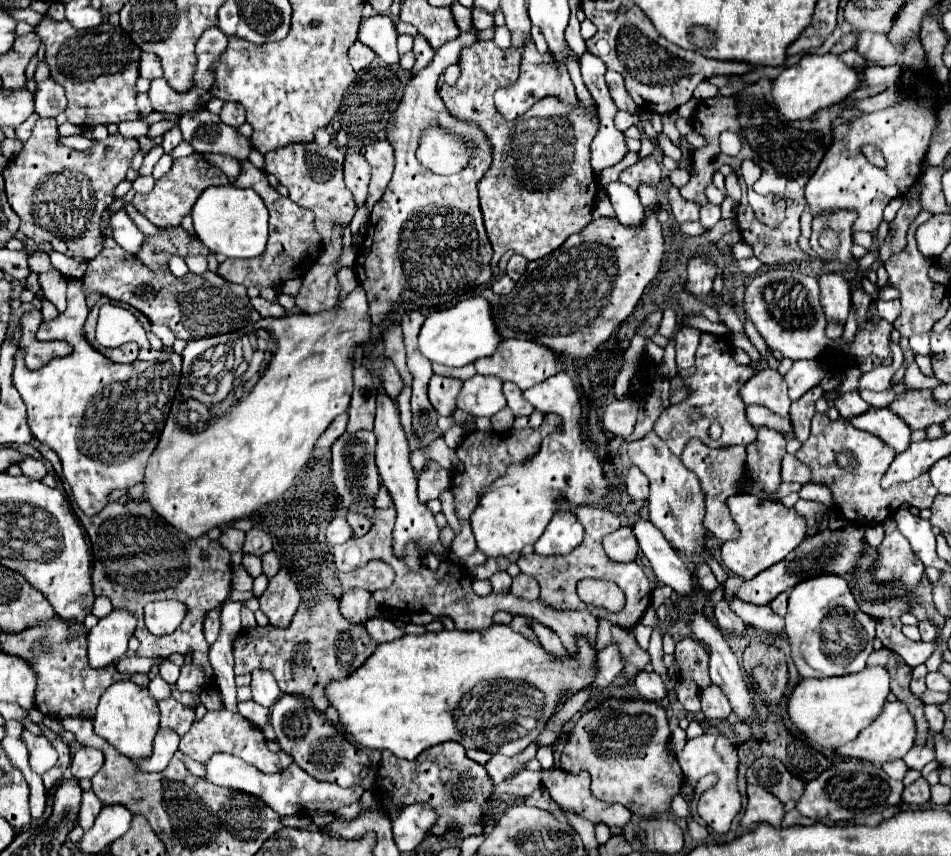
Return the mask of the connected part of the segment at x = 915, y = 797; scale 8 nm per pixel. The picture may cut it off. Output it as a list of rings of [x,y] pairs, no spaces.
[[[925,778],[915,780],[911,786],[907,786],[903,790],[903,796],[901,796],[901,800],[905,804],[911,804],[911,806],[923,806],[929,802],[929,798],[931,798],[929,796],[929,784]]]

